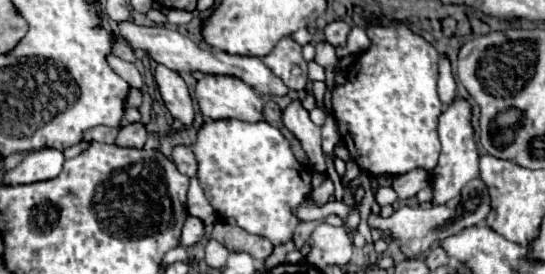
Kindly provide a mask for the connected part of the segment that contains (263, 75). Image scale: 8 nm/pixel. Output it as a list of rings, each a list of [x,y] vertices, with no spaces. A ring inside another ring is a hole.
[[[120,21],[118,23],[118,37],[122,37],[132,49],[144,49],[156,63],[162,63],[178,73],[182,71],[202,71],[210,75],[234,75],[252,85],[262,95],[286,95],[288,87],[282,83],[280,77],[274,77],[266,65],[258,57],[246,57],[246,55],[230,55],[224,51],[202,51],[198,45],[194,45],[188,37],[180,35],[178,31],[166,29],[166,27],[144,27],[136,25],[132,21]]]

